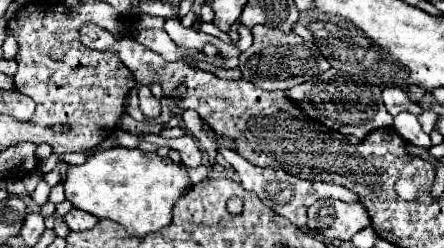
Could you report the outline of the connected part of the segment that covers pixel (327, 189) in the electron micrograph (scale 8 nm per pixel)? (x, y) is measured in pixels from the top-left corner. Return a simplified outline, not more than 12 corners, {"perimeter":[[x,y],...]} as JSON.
{"perimeter":[[208,122],[204,132],[268,208],[294,226],[318,198],[346,203],[358,196],[336,184],[302,180],[284,170],[258,168],[220,148]]}

